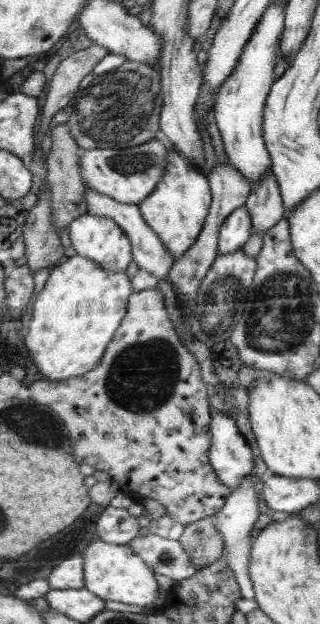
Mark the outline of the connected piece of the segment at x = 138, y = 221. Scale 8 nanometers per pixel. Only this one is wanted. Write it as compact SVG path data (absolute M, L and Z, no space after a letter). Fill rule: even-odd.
M85 185L85 187L84 198L86 198L86 204L88 204L88 211L86 213L106 216L106 218L116 221L125 230L129 240L132 242L133 260L137 263L138 267L145 269L148 273L152 273L160 281L166 279L169 275L169 269L173 267L175 262L174 254L170 253L165 242L161 240L161 237L158 237L157 233L154 233L154 230L145 221L140 205L117 202L114 201L114 198L110 198L104 193L96 193L88 185Z

